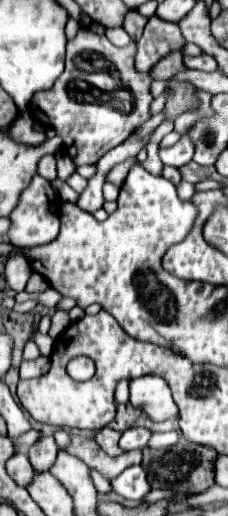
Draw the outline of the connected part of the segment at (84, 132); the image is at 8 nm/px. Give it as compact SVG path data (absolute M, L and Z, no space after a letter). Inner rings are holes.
M80 28L76 38L68 42L66 46L66 70L62 72L62 76L54 82L52 88L42 90L38 94L32 96L32 110L38 116L44 116L44 124L56 130L56 136L62 138L62 150L70 156L70 160L74 162L74 166L82 166L82 164L96 164L108 150L112 150L114 146L118 146L120 142L124 142L144 120L150 118L150 74L144 72L136 72L134 70L134 52L136 52L136 44L132 42L128 48L116 48L114 44L108 42L106 36L98 36L88 28ZM116 90L126 90L128 92L128 106L126 106L126 114L122 114L120 110L112 108L112 92Z

